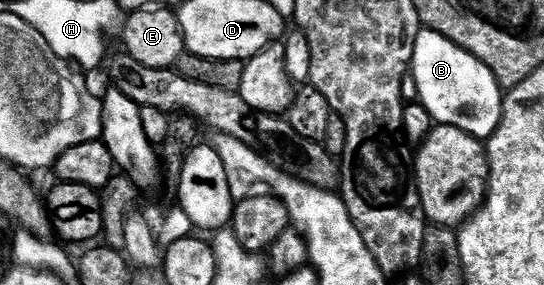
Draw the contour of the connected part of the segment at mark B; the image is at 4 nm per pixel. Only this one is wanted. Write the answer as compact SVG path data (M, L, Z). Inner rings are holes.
M423 28L414 49L412 82L413 78L418 85L417 97L437 125L455 126L479 140L488 140L494 135L502 119L504 91L489 68L465 48L434 30Z

